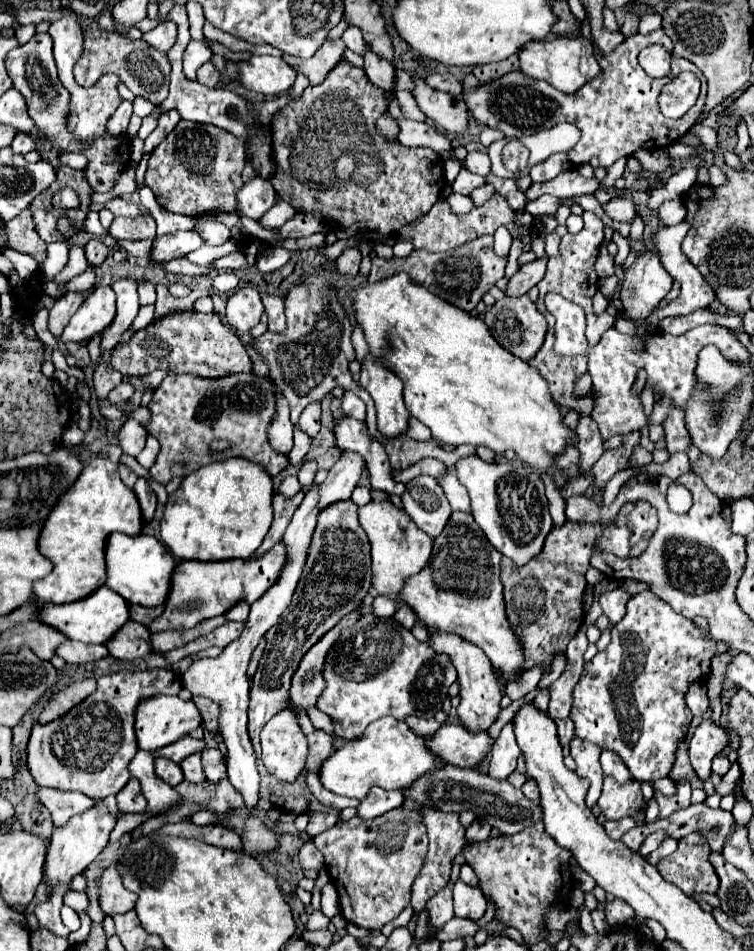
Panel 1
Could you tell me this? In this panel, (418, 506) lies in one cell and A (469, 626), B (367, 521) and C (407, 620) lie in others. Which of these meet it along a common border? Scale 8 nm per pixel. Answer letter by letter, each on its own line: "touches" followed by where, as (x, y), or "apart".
A: touches (444, 526)
B: touches (417, 525)
C: apart

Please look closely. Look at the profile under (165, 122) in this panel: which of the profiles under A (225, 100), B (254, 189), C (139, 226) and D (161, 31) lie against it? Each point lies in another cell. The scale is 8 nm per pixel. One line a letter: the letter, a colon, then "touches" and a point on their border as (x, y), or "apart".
A: touches (175, 112)
B: apart
C: apart
D: apart

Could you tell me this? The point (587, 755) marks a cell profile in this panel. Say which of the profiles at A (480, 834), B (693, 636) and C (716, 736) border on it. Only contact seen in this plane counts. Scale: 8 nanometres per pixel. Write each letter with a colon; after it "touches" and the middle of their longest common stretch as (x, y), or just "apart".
A: apart
B: touches (588, 741)
C: apart

